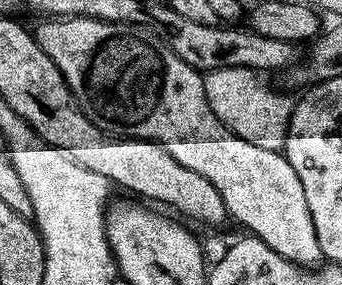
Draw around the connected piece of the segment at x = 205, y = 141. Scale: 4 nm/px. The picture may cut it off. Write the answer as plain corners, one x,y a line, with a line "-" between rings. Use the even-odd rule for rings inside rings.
87,16
46,18
36,28
38,45
56,62
60,74
64,74
70,95
78,101
82,113
95,129
115,138
151,140
158,144
180,166
196,170
196,174
208,178
216,186
226,215
231,221
246,227
245,231
264,241
276,254
280,254
301,268
313,269
323,263
320,242
316,238
316,226
312,222
312,210
308,210
308,198
304,186
292,170
292,162
278,148
256,146
252,140
234,135
209,108
209,96
205,93
203,73
188,66
155,34
152,29
139,24
117,24
107,20
93,20

